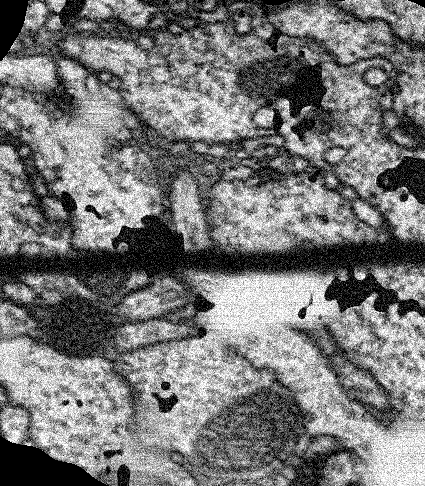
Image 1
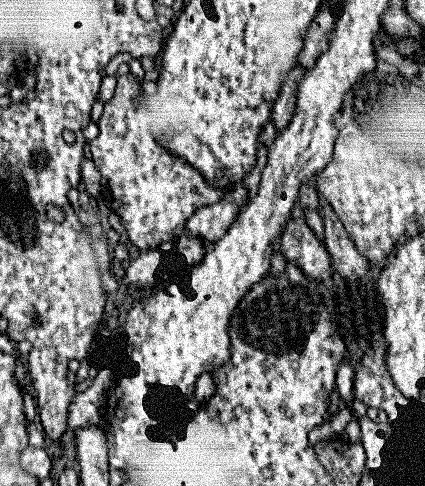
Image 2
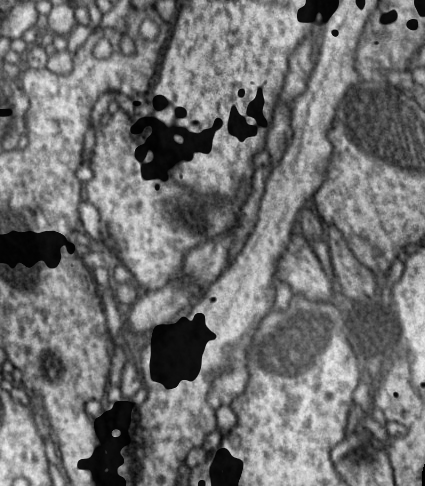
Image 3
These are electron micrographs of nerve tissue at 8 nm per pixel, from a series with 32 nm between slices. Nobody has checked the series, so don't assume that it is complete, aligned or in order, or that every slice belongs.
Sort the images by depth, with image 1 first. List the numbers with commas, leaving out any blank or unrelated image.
1, 2, 3

